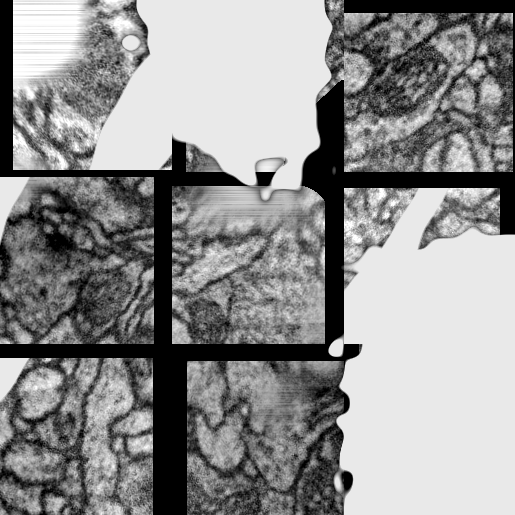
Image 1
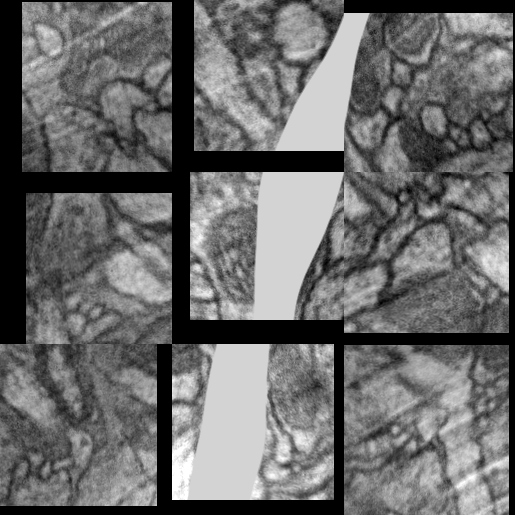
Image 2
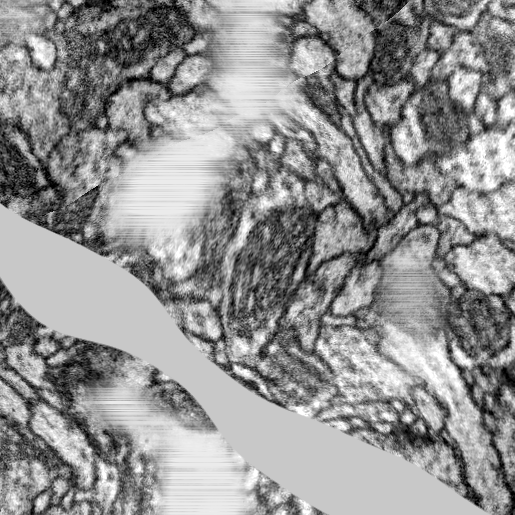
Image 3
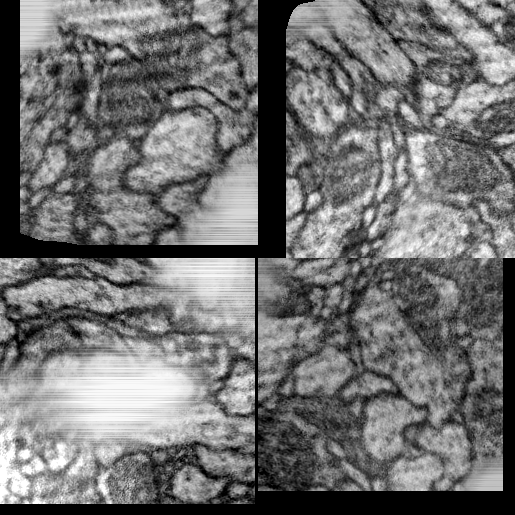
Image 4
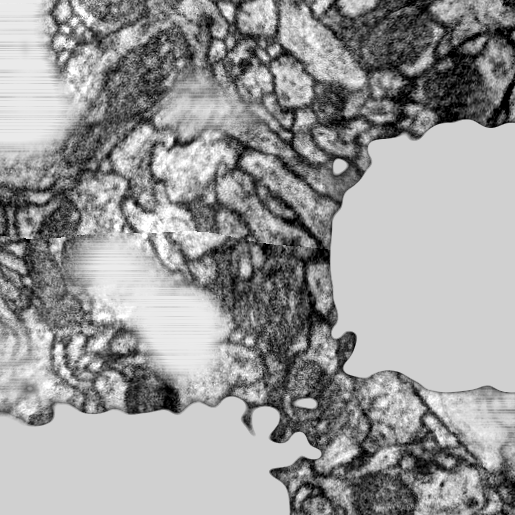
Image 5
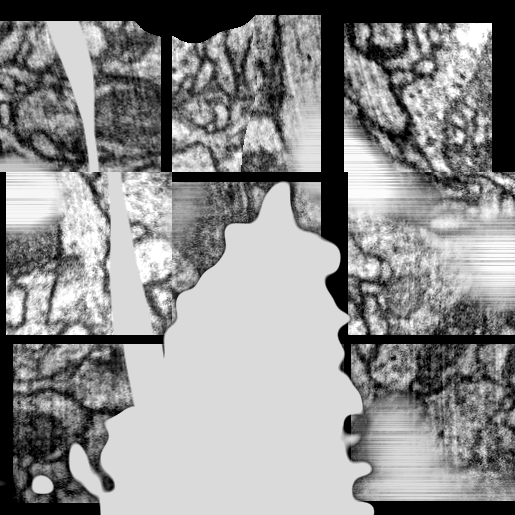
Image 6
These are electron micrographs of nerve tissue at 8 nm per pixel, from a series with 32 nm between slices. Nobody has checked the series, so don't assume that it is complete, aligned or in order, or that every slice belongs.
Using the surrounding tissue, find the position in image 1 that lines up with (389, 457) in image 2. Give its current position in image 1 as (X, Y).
(71, 212)

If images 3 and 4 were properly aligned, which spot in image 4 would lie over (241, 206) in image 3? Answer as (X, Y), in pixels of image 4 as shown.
(324, 428)

